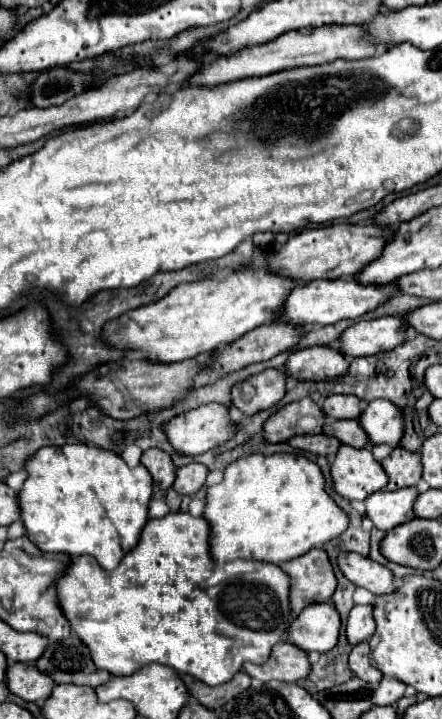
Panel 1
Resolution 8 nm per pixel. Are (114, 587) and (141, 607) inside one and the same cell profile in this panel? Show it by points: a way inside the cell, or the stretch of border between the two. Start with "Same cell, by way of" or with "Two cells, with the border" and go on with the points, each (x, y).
Same cell, by way of (125, 601)

